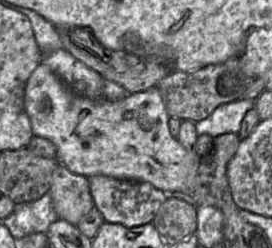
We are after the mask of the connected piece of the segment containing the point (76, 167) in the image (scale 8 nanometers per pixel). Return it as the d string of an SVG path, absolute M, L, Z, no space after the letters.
M40 63L27 81L24 108L34 136L52 141L57 149L56 159L71 173L85 177L105 175L115 179L147 182L163 192L178 191L192 197L201 157L189 153L170 134L170 116L158 88L128 94L119 101L91 100L74 94L56 73Z

